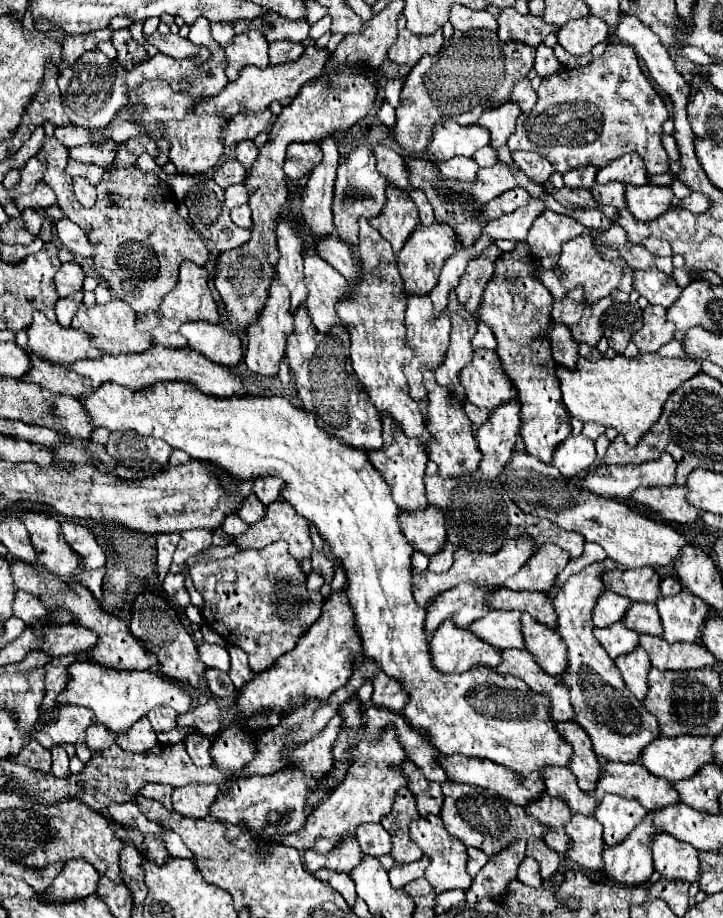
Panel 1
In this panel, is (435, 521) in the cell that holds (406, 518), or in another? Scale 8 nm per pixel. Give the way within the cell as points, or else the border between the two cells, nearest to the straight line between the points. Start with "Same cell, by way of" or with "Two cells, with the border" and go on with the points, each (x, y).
Same cell, by way of (420, 520)

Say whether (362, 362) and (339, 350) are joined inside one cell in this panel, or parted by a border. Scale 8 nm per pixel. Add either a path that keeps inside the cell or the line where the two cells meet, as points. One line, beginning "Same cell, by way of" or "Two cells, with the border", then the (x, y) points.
Two cells, with the border (347, 329), (350, 335), (350, 360), (354, 372), (357, 374), (357, 379), (365, 390), (369, 401), (377, 409), (378, 414), (382, 416)

